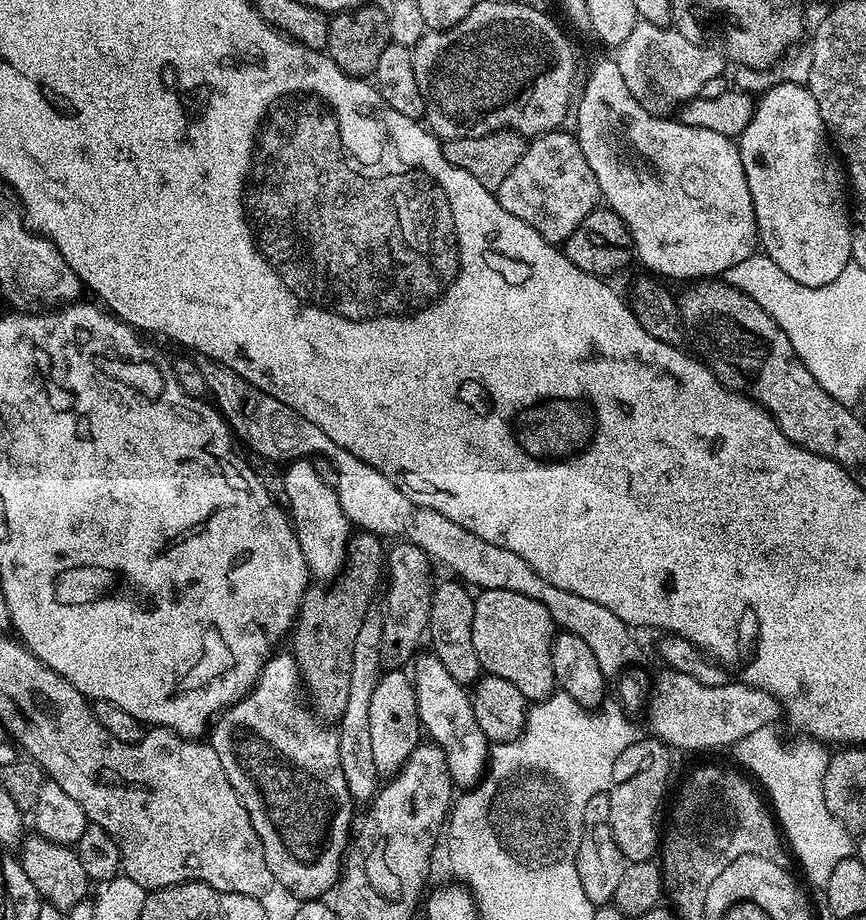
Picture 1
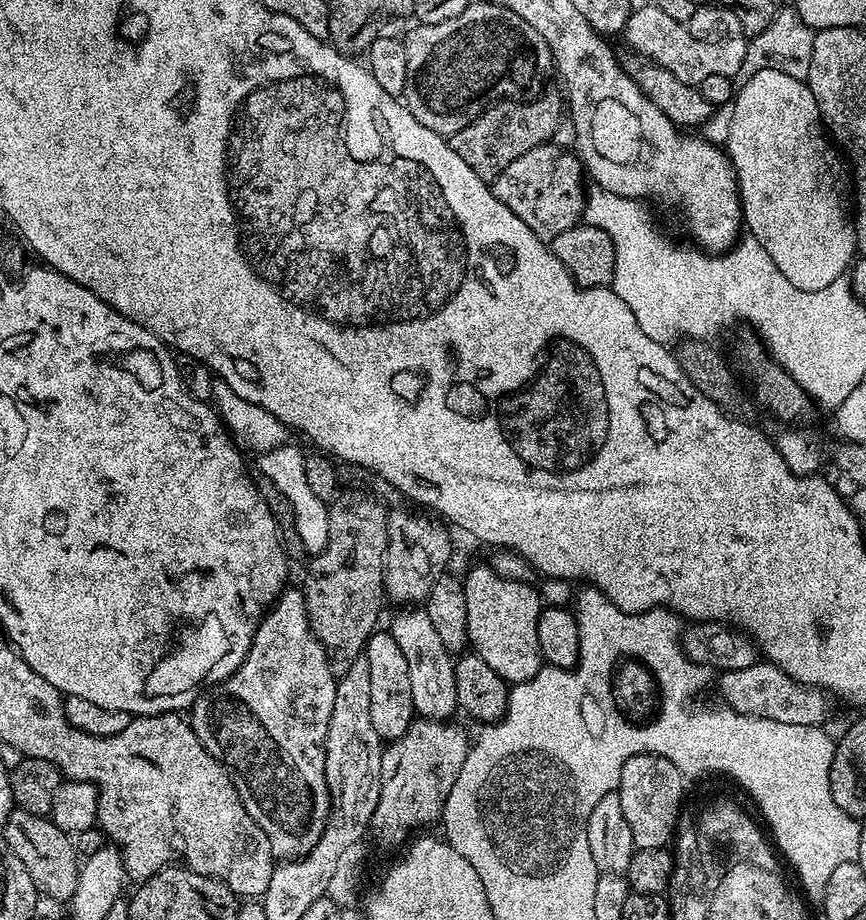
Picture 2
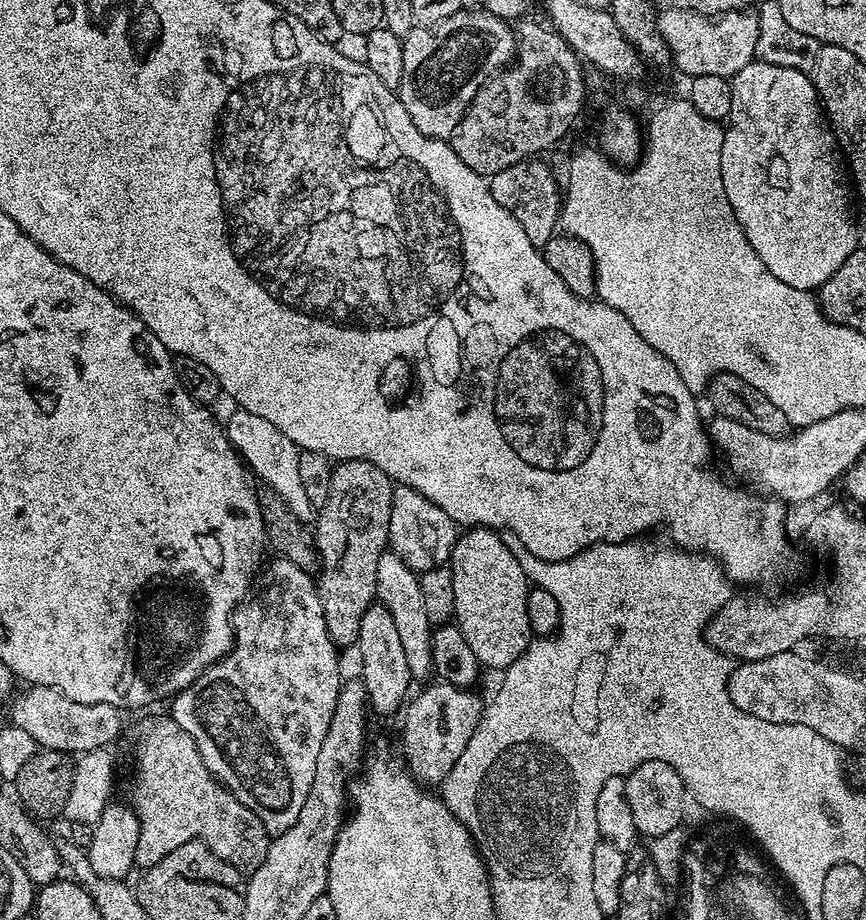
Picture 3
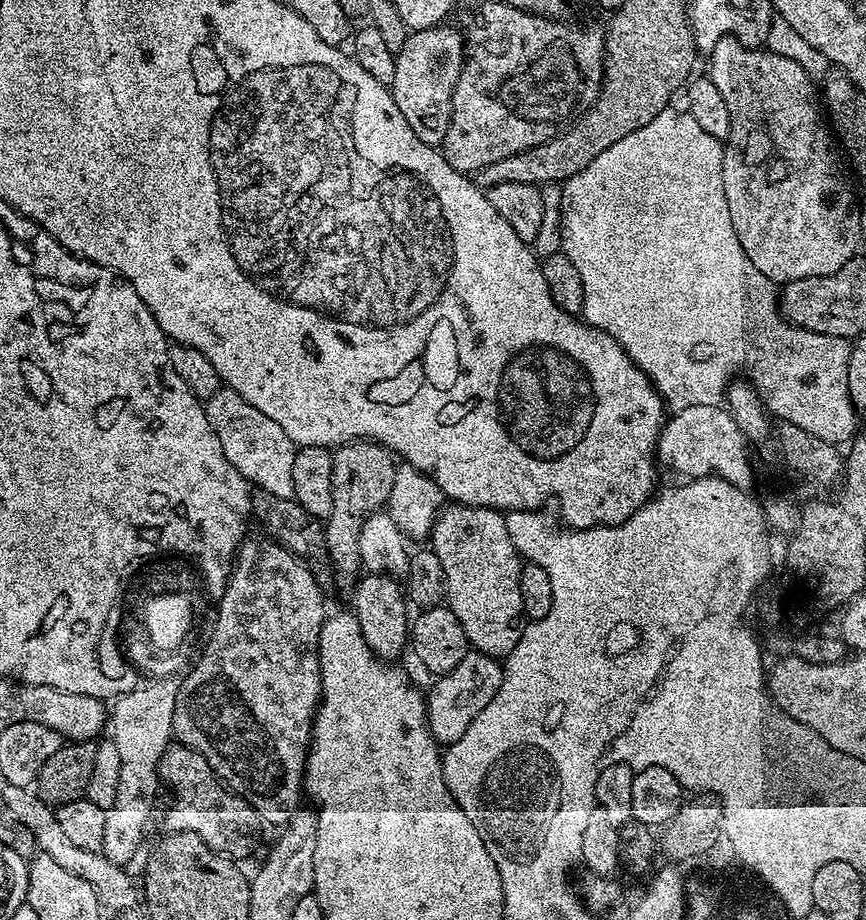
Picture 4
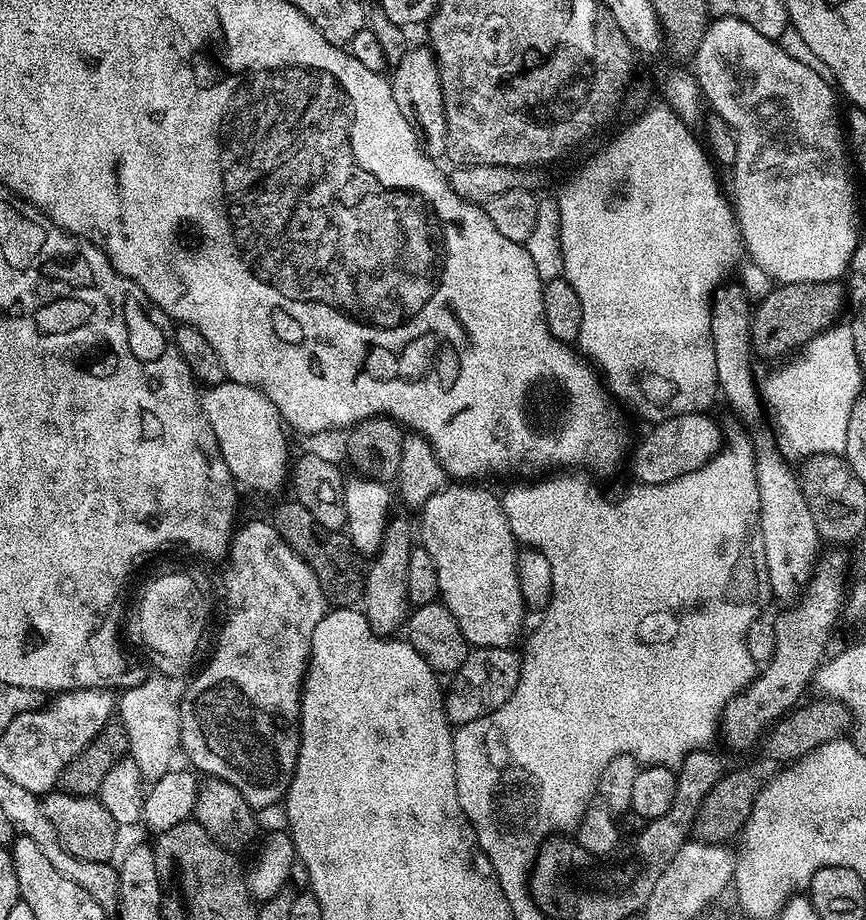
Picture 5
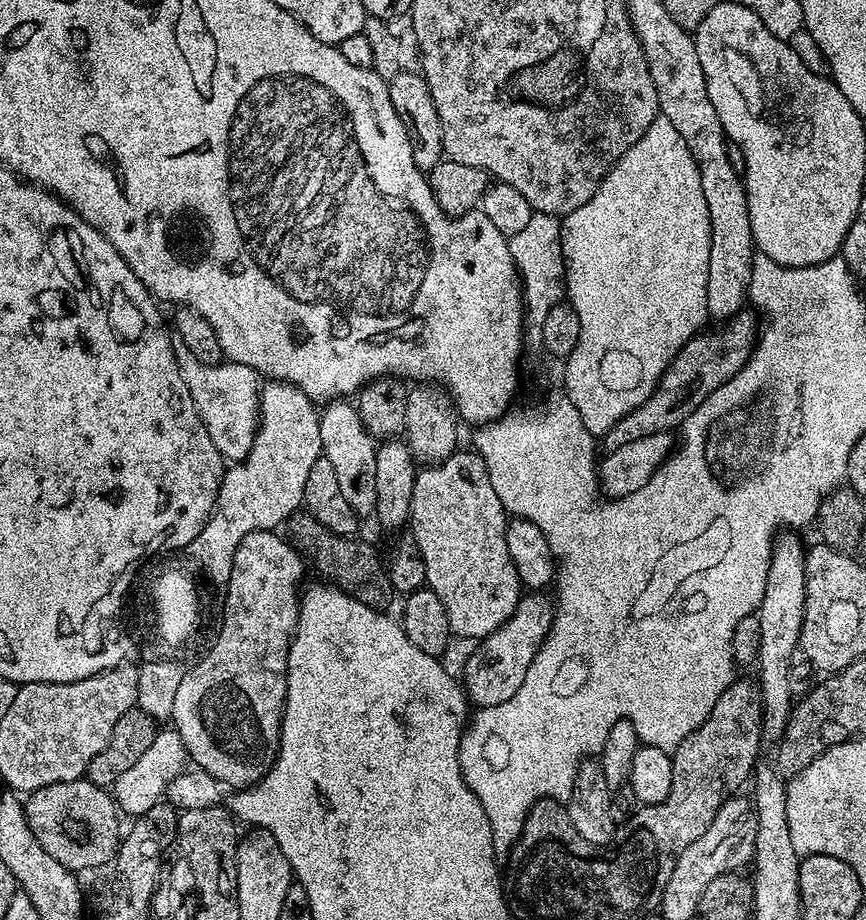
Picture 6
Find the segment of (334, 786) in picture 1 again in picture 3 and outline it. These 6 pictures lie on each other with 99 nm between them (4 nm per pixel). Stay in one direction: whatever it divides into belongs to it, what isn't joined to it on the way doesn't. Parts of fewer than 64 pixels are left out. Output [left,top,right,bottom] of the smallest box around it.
[170,558,342,834]

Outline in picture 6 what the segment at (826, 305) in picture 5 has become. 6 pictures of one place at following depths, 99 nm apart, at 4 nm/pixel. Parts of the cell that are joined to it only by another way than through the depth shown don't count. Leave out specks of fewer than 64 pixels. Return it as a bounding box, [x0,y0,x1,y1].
[604,310,758,447]

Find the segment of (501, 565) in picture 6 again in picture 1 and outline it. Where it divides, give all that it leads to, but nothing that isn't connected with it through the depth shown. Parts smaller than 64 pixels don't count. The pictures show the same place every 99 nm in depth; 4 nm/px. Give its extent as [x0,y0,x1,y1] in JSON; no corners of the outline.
[472,590,557,702]

